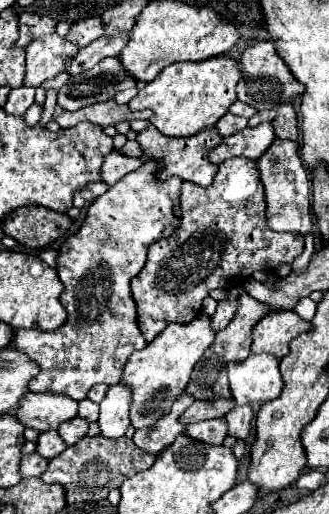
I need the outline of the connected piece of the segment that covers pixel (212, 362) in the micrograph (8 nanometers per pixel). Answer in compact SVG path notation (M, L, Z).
M239 288L239 310L237 310L237 316L229 322L229 326L225 330L221 330L213 344L205 350L205 354L199 358L197 366L193 368L193 374L191 374L191 380L185 388L185 394L193 396L195 400L207 400L211 402L213 398L217 396L223 396L223 398L231 398L229 394L229 382L227 382L227 374L225 374L225 364L229 360L235 360L235 358L247 358L251 354L249 346L251 346L251 334L253 334L253 326L265 316L265 306L261 306L261 302L257 302L255 298L251 298L245 290Z

